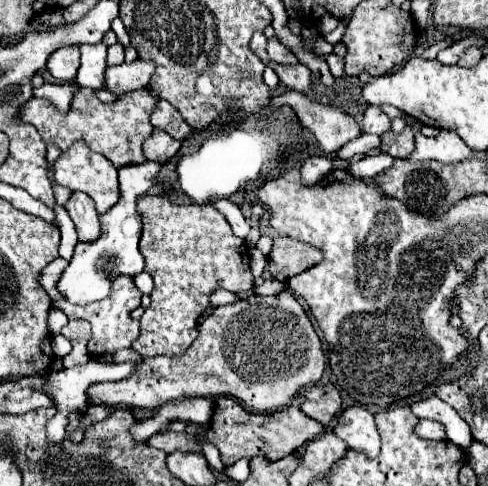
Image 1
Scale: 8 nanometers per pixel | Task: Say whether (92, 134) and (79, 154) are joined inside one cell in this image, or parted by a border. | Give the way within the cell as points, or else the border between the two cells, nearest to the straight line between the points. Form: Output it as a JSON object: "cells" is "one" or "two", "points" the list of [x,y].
{"cells":"two","points":[[62,153],[73,147],[75,142],[83,141],[88,144],[92,151],[104,155],[117,169]]}

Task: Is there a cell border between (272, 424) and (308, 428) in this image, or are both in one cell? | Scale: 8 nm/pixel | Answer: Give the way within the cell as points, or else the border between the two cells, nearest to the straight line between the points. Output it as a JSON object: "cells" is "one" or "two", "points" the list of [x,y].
{"cells":"one","points":[[290,434]]}

